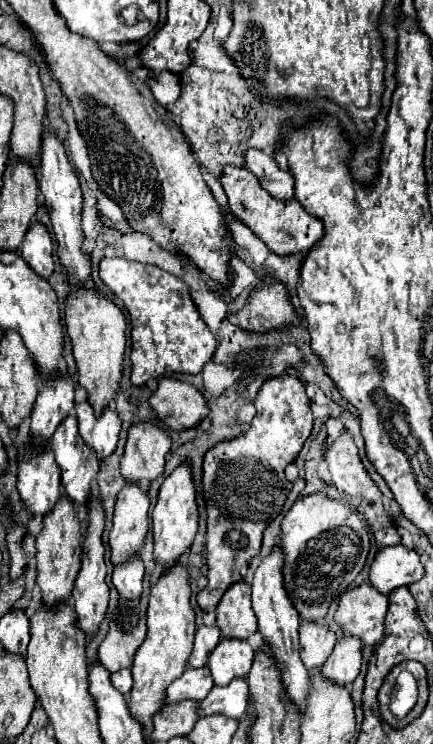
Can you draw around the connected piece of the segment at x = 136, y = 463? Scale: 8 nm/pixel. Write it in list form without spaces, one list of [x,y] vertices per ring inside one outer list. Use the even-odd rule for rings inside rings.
[[[150,422],[134,424],[128,430],[124,456],[120,460],[122,476],[132,484],[148,484],[164,472],[164,458],[170,450],[168,432]]]

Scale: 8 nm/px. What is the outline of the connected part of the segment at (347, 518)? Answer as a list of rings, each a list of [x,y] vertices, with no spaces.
[[[316,492],[300,498],[284,516],[280,548],[284,554],[284,588],[304,622],[299,628],[300,658],[310,670],[322,668],[334,650],[336,636],[326,624],[316,620],[326,616],[328,606],[364,568],[370,550],[368,532],[352,506]]]

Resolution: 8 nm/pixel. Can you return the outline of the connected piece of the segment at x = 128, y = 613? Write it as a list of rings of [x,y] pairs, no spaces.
[[[120,600],[116,610],[118,610],[118,614],[110,622],[110,632],[108,632],[106,640],[98,648],[98,658],[100,658],[100,664],[108,672],[114,672],[110,676],[114,688],[120,690],[128,698],[130,690],[132,690],[132,672],[130,670],[122,670],[122,668],[132,668],[134,652],[138,650],[138,646],[146,638],[146,610],[140,606],[140,600]]]

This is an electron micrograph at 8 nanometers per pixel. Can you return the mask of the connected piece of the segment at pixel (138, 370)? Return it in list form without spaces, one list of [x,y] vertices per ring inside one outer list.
[[[102,258],[100,262],[100,278],[102,282],[114,292],[118,300],[124,302],[128,314],[130,314],[130,324],[132,324],[132,376],[130,382],[134,386],[144,386],[150,378],[162,378],[166,374],[198,374],[204,364],[212,358],[216,350],[216,338],[206,326],[206,322],[200,318],[192,298],[190,298],[190,288],[178,280],[176,276],[160,270],[158,266],[152,264],[142,264],[142,262],[132,262],[126,258]]]

